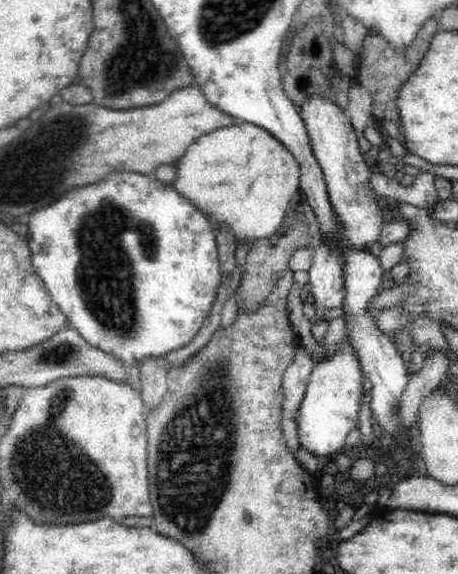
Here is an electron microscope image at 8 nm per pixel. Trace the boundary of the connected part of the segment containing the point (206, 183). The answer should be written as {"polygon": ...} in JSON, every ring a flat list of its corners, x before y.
{"polygon":[[236,122,234,126,208,134,197,139,195,145,189,146,183,157,178,159,174,165,175,177,169,186,191,202,207,222,213,220,217,224,218,230,213,230,215,235,225,225,236,245,246,245,251,251,259,241,265,241,280,232,290,204,299,198,299,164,278,139,257,125]]}

